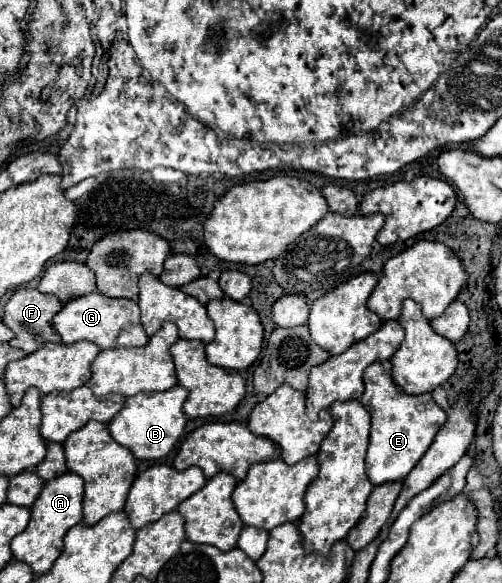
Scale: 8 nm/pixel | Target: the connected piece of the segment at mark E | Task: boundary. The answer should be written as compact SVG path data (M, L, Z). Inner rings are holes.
M374 362L364 372L364 394L360 398L370 412L370 444L366 452L366 474L374 486L394 480L404 480L424 456L436 432L446 422L446 412L432 400L432 394L406 394L392 380L390 362Z

